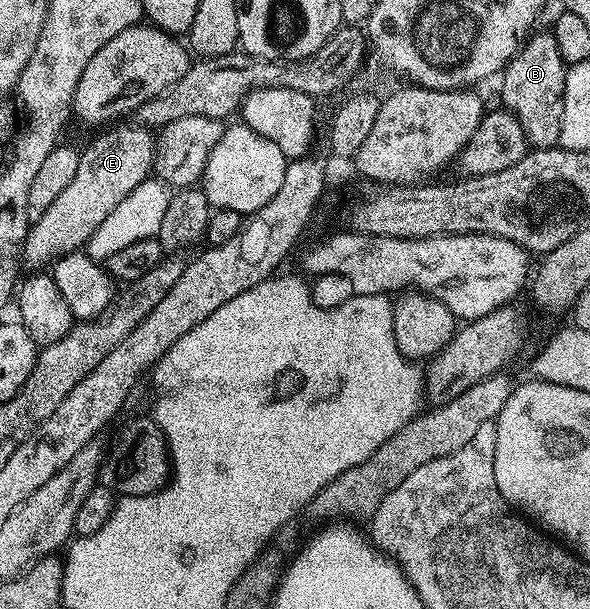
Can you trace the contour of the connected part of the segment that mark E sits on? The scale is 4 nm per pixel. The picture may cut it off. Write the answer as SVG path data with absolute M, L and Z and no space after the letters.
M114 125L87 145L86 151L80 154L80 169L76 169L76 177L52 201L48 213L40 217L40 221L31 223L26 232L26 242L22 244L21 258L31 263L31 268L42 269L53 264L59 255L68 255L71 251L85 248L86 242L100 229L104 217L132 193L144 180L151 178L156 158L156 139L147 128L141 125Z

